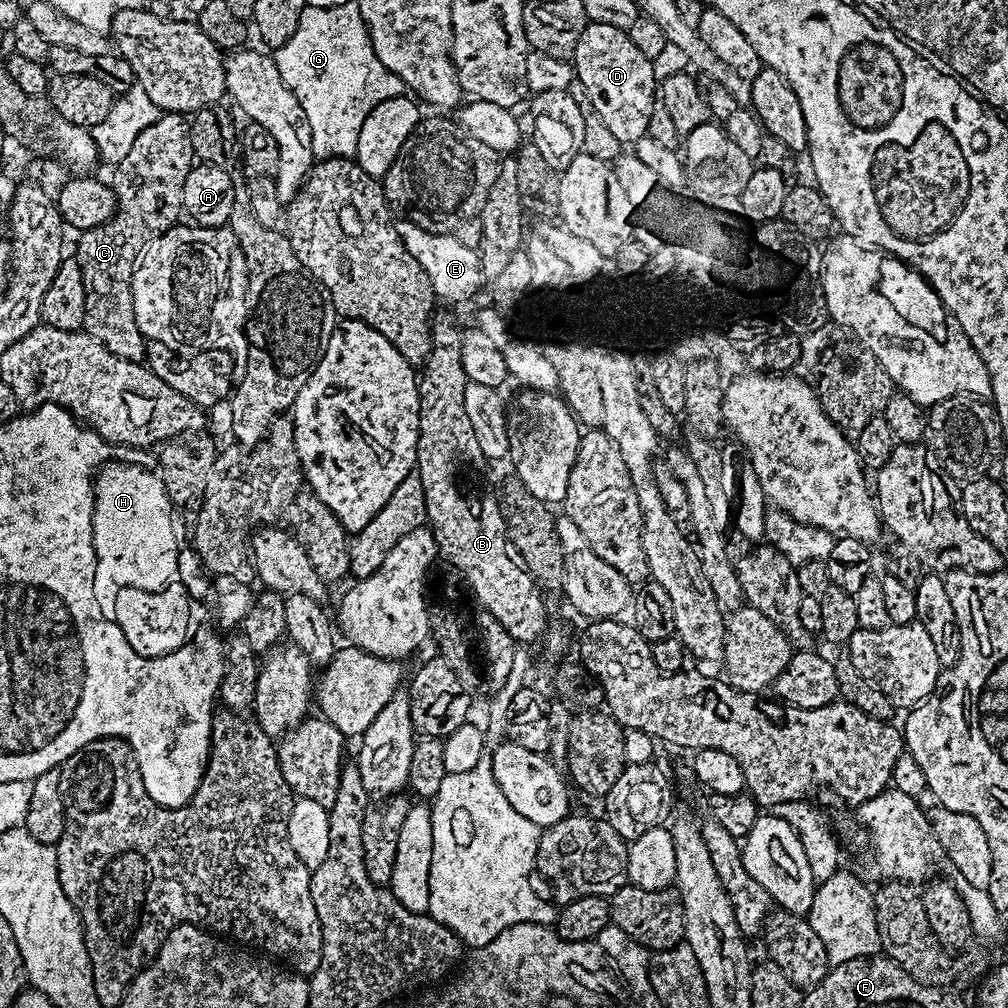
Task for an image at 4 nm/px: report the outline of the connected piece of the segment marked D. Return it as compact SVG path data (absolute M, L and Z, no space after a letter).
M590 22L582 30L582 38L578 38L575 79L586 86L594 110L602 114L602 122L610 126L614 138L621 142L635 142L648 135L652 103L658 96L658 76L652 73L652 68L653 61L645 58L623 28Z

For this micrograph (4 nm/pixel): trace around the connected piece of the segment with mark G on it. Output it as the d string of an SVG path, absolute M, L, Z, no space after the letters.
M345 2L342 6L333 8L305 7L298 22L298 30L294 30L292 37L282 47L275 49L274 59L278 74L282 74L282 82L286 82L286 86L302 106L312 135L312 155L316 158L355 157L358 134L362 130L362 122L366 122L366 114L370 114L370 110L374 110L378 102L403 96L406 92L404 83L378 58L360 8L355 2Z

